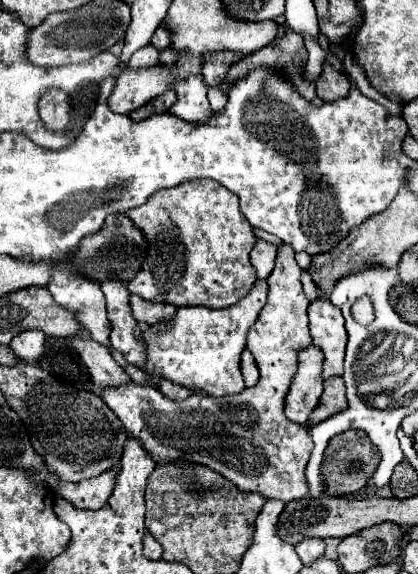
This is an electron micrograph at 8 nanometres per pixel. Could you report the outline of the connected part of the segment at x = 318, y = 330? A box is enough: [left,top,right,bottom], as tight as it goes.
[308,298,348,380]

